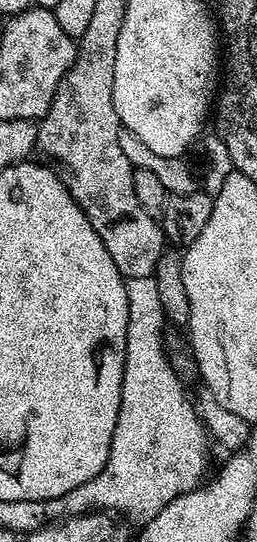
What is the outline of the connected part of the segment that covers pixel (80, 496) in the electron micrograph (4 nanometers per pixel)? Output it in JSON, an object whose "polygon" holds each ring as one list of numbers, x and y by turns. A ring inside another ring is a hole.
{"polygon":[[154,276,126,278,126,281,129,326,125,338,125,374,121,382,121,410,117,418,117,426,113,430,109,458,101,474,85,482,85,486,77,490,69,490,69,494,61,498,34,501,33,508,39,522,46,521,43,520,46,516,51,519,48,521,55,522,60,518,82,516,84,512,102,510,108,514,118,514,120,517,131,516,135,526,142,526,148,524,157,514,161,514,161,510,165,510,165,506,169,506,173,498,198,488,204,479,203,471,207,468,209,437,192,397,183,389,186,388,184,381,180,380,171,363,167,361,166,352,163,351,161,333,165,328,165,319,160,294,157,291,157,282]]}

